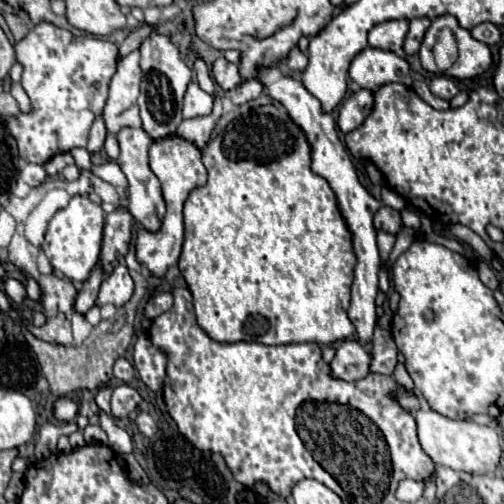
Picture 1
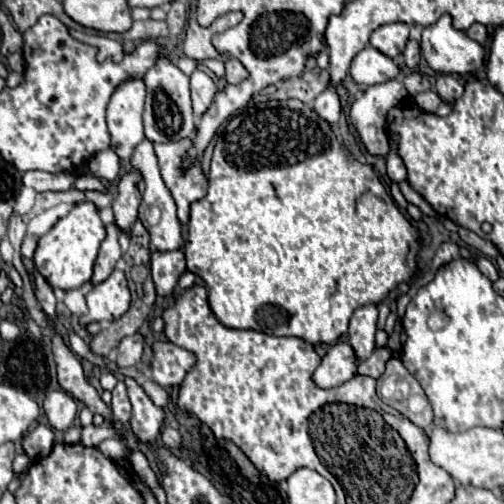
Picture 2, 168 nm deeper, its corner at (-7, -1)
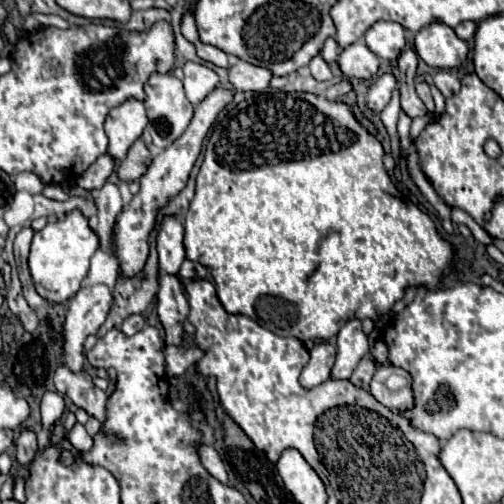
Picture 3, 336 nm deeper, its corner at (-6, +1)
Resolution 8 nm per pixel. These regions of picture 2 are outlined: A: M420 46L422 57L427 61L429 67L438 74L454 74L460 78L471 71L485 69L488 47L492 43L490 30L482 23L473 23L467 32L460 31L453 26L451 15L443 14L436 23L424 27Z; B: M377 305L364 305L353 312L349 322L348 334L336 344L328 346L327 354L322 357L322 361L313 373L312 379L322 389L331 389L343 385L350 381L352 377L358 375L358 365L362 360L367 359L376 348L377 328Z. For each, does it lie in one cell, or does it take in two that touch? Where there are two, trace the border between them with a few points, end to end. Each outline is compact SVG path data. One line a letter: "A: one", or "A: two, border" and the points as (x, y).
A: two, border (466, 32), (469, 37), (487, 47)
B: two, border (346, 338), (355, 356), (360, 361)

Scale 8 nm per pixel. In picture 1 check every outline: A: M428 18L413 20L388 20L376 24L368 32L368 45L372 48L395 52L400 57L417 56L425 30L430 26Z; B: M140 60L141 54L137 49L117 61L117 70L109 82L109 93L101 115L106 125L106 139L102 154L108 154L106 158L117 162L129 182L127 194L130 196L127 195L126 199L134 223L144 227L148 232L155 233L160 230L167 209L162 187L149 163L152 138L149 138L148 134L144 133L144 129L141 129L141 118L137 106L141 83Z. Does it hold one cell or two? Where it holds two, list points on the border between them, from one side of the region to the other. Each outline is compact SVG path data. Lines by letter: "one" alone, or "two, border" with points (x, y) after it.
A: two, border (409, 20), (402, 45), (406, 56)
B: two, border (140, 127), (125, 126), (116, 135), (119, 153), (115, 160)

